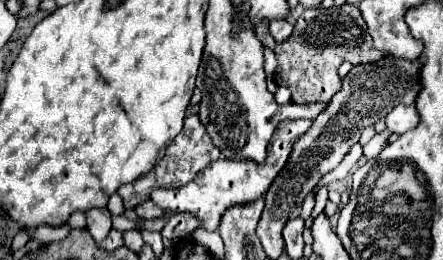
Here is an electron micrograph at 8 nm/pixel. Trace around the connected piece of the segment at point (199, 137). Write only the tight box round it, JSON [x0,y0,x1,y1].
[134,105,220,207]

